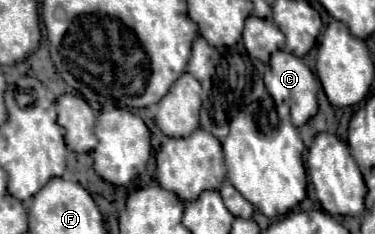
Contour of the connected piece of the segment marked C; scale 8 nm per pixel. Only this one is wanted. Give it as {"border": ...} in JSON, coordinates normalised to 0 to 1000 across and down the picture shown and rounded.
{"border":[[[733,218],[709,282],[704,359],[733,449],[771,436],[776,509],[792,543],[819,526],[845,483],[845,338],[797,244],[781,244],[765,218]]]}

